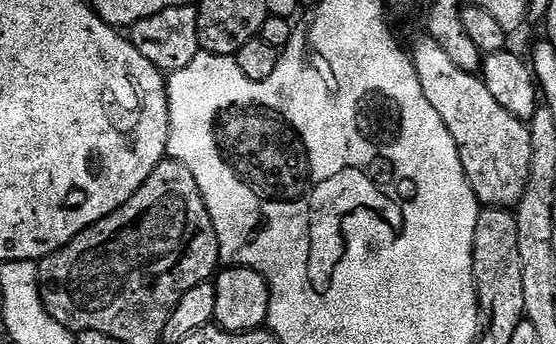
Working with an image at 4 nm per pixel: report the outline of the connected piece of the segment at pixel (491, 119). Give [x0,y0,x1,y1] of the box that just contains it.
[412,35,532,210]

